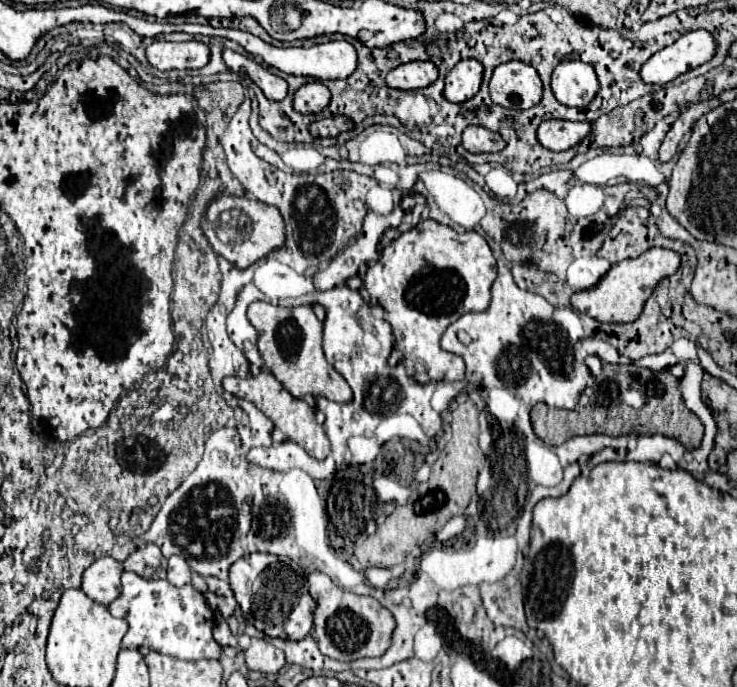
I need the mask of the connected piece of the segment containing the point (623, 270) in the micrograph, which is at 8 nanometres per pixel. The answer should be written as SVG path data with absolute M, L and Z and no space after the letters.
M650 248L638 258L614 264L594 288L574 292L572 308L578 308L578 312L584 312L600 322L632 322L640 316L644 302L650 298L656 284L662 278L672 276L678 268L680 268L680 254L666 248Z

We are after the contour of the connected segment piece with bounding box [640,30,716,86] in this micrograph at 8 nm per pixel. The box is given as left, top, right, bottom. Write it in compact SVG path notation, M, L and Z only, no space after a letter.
M694 30L680 36L674 44L656 52L640 68L640 78L646 84L668 84L676 76L708 62L716 52L714 38L706 30Z

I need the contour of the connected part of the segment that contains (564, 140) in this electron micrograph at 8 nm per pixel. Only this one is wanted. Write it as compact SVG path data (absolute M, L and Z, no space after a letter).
M544 120L538 128L538 142L554 152L576 146L590 132L590 122L570 120Z

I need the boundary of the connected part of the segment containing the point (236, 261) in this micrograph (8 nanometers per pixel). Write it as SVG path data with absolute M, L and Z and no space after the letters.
M216 196L204 216L204 234L216 254L224 256L236 268L248 268L256 260L264 258L268 252L284 244L284 220L276 206L268 206L260 200L248 196Z

